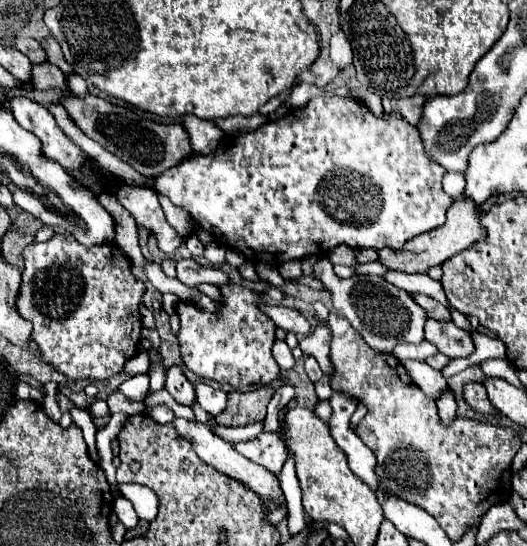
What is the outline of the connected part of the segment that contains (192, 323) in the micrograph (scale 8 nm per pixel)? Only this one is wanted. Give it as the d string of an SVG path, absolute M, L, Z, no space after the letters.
M224 285L220 287L220 295L222 303L214 313L198 309L192 301L178 301L178 341L184 365L204 379L228 383L232 387L250 383L266 385L274 381L280 373L280 367L272 359L276 323L260 309L260 305L266 303L264 297L242 285Z

